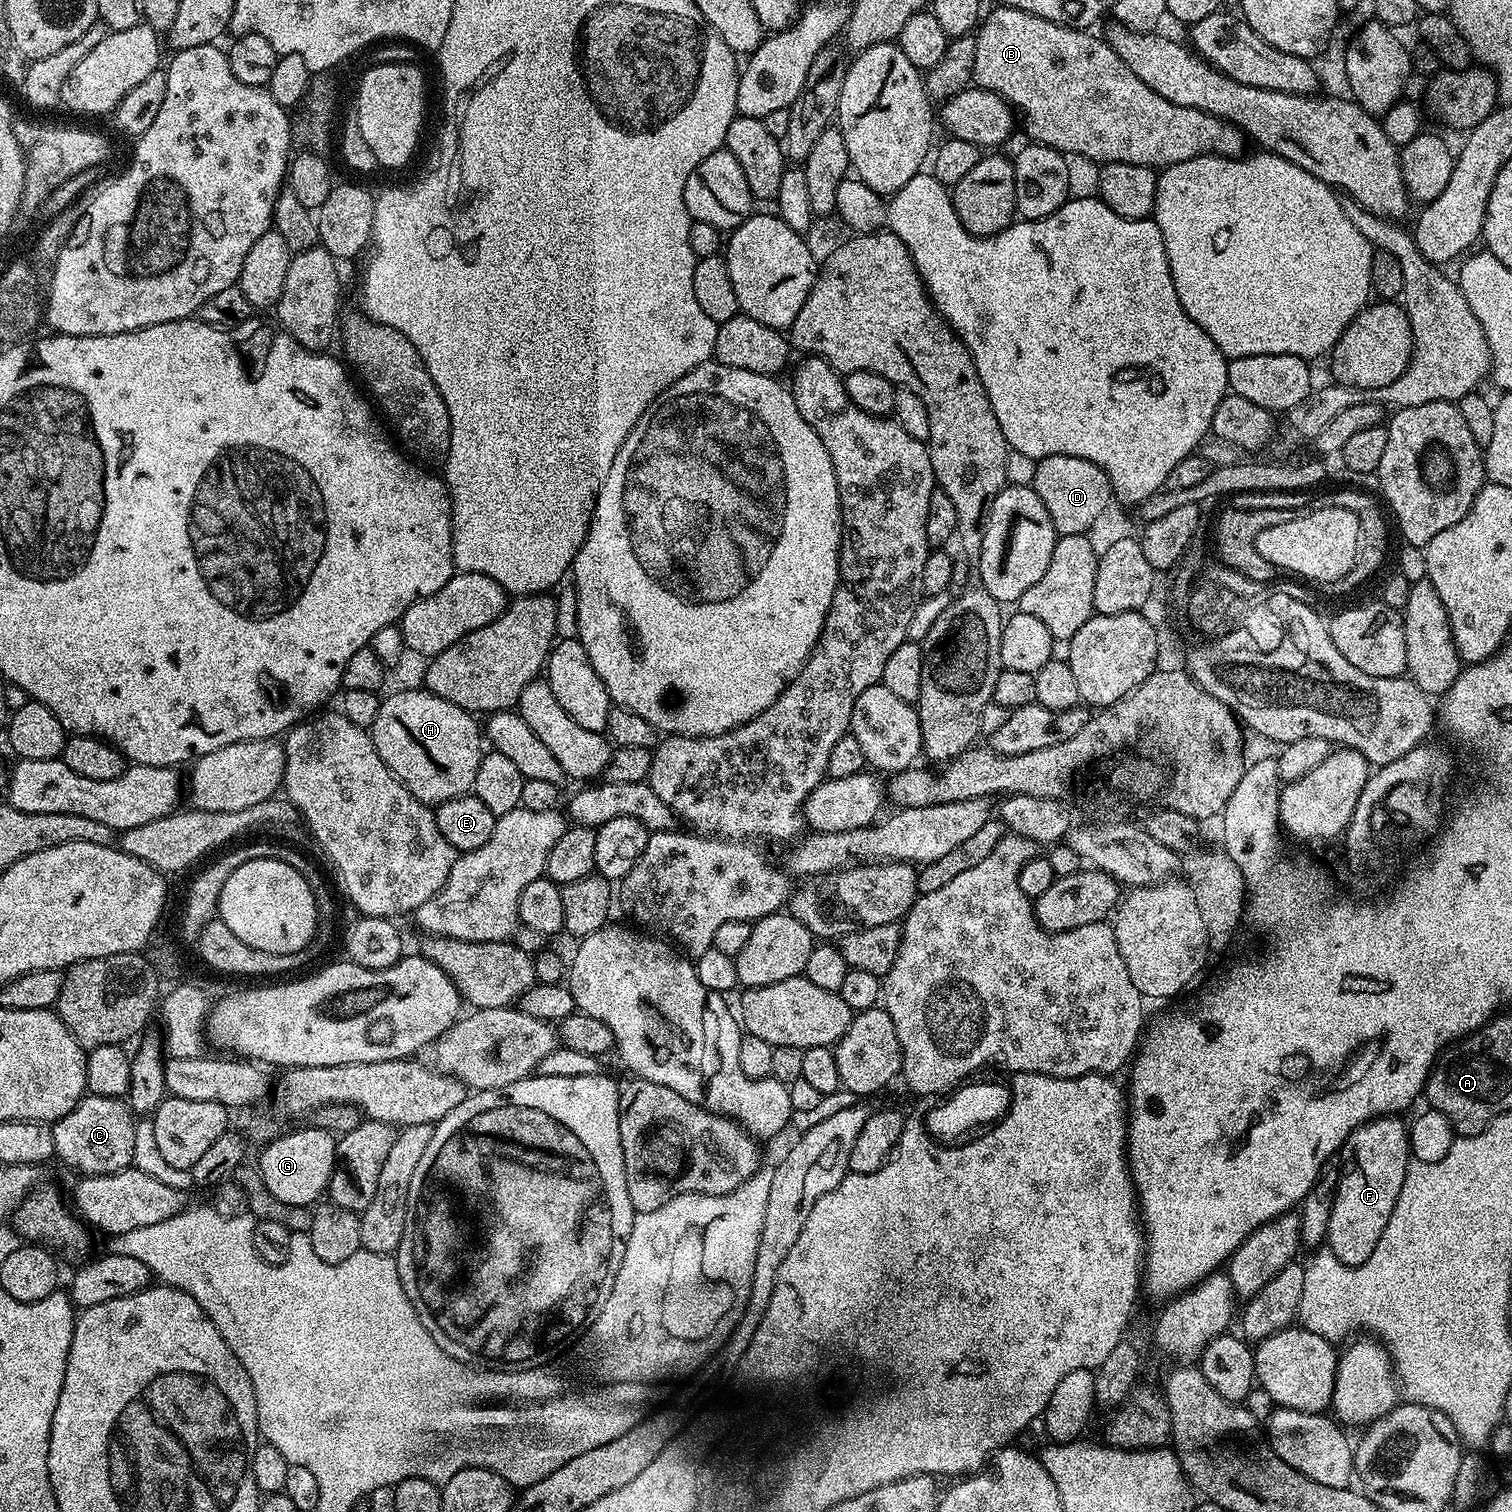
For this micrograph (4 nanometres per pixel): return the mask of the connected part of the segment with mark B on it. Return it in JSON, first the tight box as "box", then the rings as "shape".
{"box":[972,6,1246,170],"shape":[[[997,6],[989,16],[987,13],[983,17],[982,23],[975,33],[976,61],[974,62],[974,74],[972,75],[975,87],[990,90],[1012,105],[1013,109],[1018,113],[1019,119],[1020,116],[1024,119],[1024,132],[1028,135],[1027,139],[1029,141],[1045,144],[1072,158],[1085,156],[1086,159],[1093,160],[1096,166],[1126,162],[1127,164],[1137,164],[1138,166],[1163,170],[1170,167],[1171,164],[1186,162],[1190,158],[1198,158],[1209,154],[1236,158],[1245,151],[1243,148],[1244,144],[1246,145],[1246,137],[1235,125],[1228,123],[1227,120],[1220,120],[1217,116],[1206,114],[1197,108],[1178,106],[1174,102],[1166,102],[1166,98],[1162,98],[1162,94],[1154,94],[1154,90],[1150,90],[1150,86],[1146,86],[1146,82],[1142,82],[1142,78],[1138,78],[1138,74],[1134,74],[1134,70],[1130,70],[1130,66],[1126,66],[1126,62],[1122,62],[1122,58],[1118,58],[1116,51],[1108,45],[1107,39],[1100,37],[1099,40],[1098,37],[1091,36],[1092,34],[1088,30],[1066,28],[1064,25],[1055,24],[1046,18],[1038,18],[1026,10]]]}

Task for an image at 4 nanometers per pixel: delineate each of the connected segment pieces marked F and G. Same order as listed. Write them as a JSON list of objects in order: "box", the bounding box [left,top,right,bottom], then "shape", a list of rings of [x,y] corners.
[{"box":[1326,1116,1410,1266],"shape":[[[1396,1116],[1367,1120],[1358,1125],[1344,1143],[1342,1171],[1334,1210],[1330,1210],[1326,1247],[1346,1266],[1362,1266],[1362,1262],[1374,1254],[1374,1246],[1378,1246],[1378,1238],[1382,1238],[1390,1214],[1394,1214],[1394,1202],[1398,1202],[1398,1194],[1402,1194],[1410,1153],[1406,1124],[1400,1120],[1403,1119]]]},{"box":[259,1127,337,1206],"shape":[[[311,1127],[288,1132],[285,1136],[284,1133],[277,1135],[276,1139],[259,1149],[259,1178],[266,1190],[270,1190],[274,1198],[278,1198],[278,1202],[286,1202],[290,1206],[312,1206],[327,1193],[336,1165],[337,1137],[325,1128]]]}]

